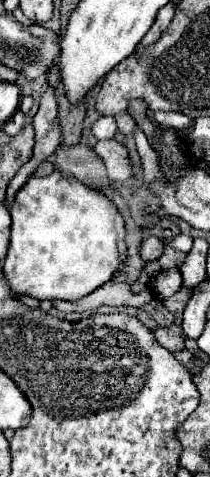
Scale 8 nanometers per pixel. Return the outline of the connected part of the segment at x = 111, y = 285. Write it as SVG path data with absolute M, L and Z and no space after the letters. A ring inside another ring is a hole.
M109 280L103 286L99 286L95 292L73 300L73 302L63 302L63 300L55 300L53 306L57 310L63 312L83 312L83 310L93 310L99 308L103 304L107 306L143 306L153 298L153 290L147 288L141 294L131 294L131 286L129 284L121 284L117 280Z

